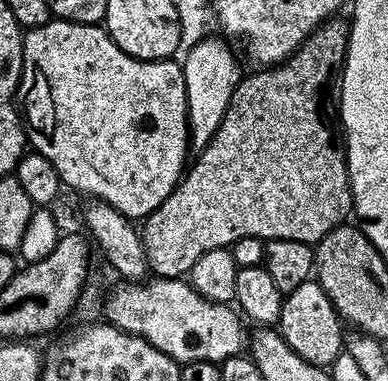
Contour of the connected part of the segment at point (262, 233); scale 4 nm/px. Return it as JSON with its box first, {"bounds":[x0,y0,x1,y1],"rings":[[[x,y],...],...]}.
{"bounds":[140,17,353,279],"rings":[[[334,17],[315,28],[284,63],[257,69],[254,75],[246,74],[237,84],[225,110],[223,121],[219,129],[215,129],[209,144],[199,152],[196,156],[197,160],[196,158],[192,160],[191,166],[182,175],[181,182],[167,197],[167,201],[163,201],[159,209],[155,209],[143,220],[143,226],[140,228],[141,240],[143,249],[147,253],[150,272],[154,276],[163,279],[179,279],[188,276],[191,265],[195,265],[195,261],[199,261],[203,253],[211,253],[211,249],[220,247],[232,248],[233,243],[243,237],[259,237],[266,241],[290,239],[313,245],[318,239],[331,233],[331,229],[342,226],[348,220],[345,218],[353,211],[353,186],[349,184],[349,162],[345,159],[343,131],[339,126],[339,80],[341,69],[345,65],[345,46],[349,40],[349,28],[339,20],[340,18]]]}

